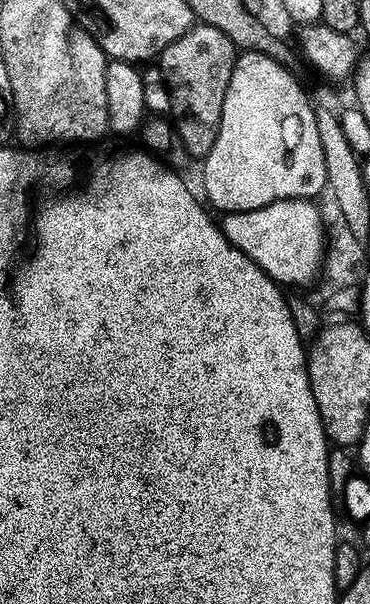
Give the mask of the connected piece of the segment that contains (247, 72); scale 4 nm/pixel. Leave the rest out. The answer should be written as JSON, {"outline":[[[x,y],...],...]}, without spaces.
{"outline":[[[245,51],[236,58],[229,77],[229,89],[225,89],[217,141],[213,141],[213,149],[209,149],[202,160],[206,202],[216,212],[252,211],[282,199],[314,200],[315,194],[326,188],[325,153],[321,153],[316,108],[310,98],[307,100],[302,85],[291,75],[288,68],[282,67],[262,51]]]}

